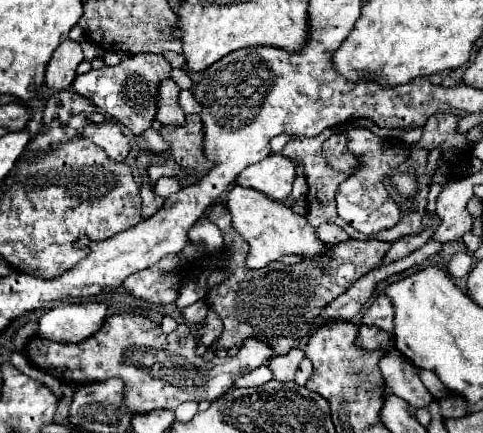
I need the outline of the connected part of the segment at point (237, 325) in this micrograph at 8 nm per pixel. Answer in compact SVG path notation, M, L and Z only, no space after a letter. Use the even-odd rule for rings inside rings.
M216 205L208 213L208 219L220 227L226 239L224 249L230 251L226 283L218 285L216 289L210 289L206 295L208 307L218 311L218 315L224 321L224 331L214 345L222 349L232 349L232 347L240 347L244 339L256 337L272 347L274 357L286 355L290 349L298 347L300 345L298 339L304 339L308 335L322 307L326 307L330 301L342 295L362 275L372 271L392 247L392 243L378 241L378 239L366 239L366 241L350 239L330 247L326 251L326 257L312 259L310 263L302 261L294 267L270 263L264 269L248 269L246 267L248 243L232 227L228 209L224 205Z

